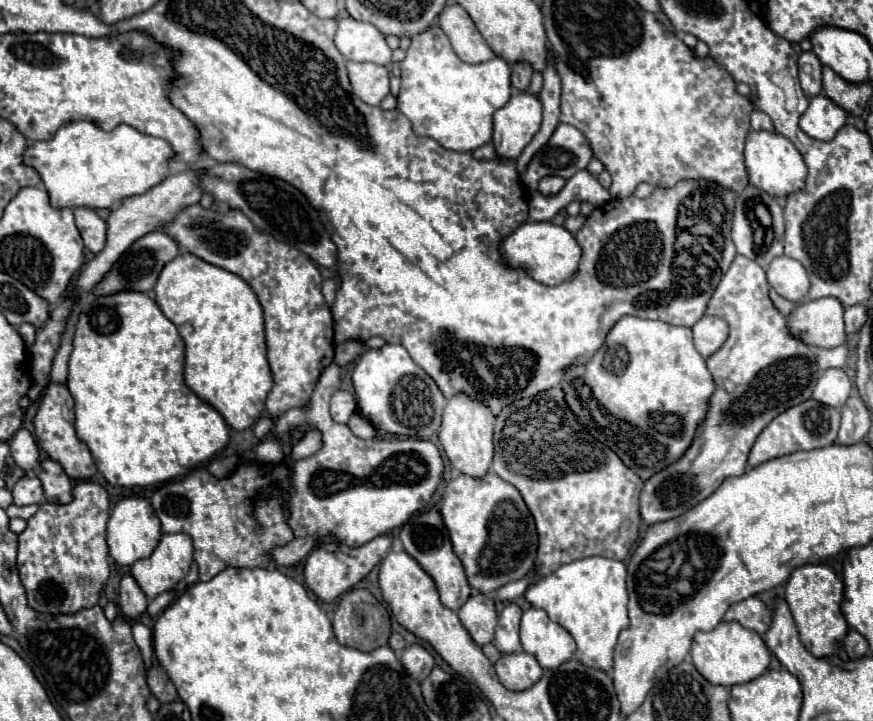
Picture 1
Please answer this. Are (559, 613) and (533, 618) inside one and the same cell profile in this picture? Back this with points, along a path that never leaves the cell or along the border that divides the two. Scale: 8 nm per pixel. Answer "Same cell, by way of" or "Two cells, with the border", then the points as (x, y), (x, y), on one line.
Two cells, with the border (531, 606), (536, 609), (543, 609), (554, 623), (562, 625), (572, 635), (577, 645), (574, 657)

